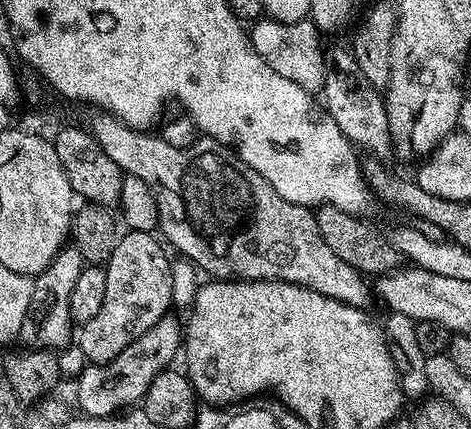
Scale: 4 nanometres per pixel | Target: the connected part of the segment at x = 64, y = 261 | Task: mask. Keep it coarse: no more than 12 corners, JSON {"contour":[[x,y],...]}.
{"contour":[[70,243],[33,278],[20,338],[62,351],[76,333],[72,287],[84,262]]}

